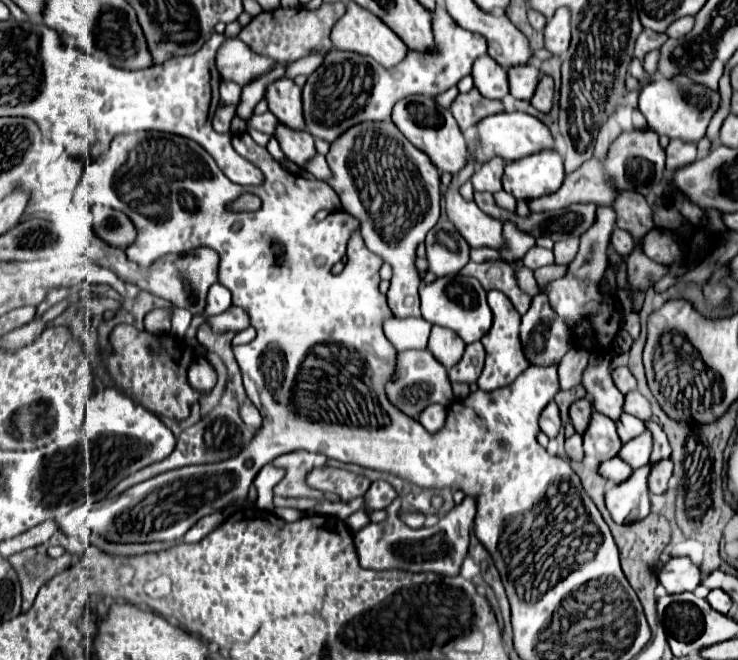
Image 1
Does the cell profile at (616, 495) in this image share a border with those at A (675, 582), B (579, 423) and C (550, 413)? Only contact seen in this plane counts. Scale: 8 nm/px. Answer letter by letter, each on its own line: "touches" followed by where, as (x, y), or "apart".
A: apart
B: apart
C: apart

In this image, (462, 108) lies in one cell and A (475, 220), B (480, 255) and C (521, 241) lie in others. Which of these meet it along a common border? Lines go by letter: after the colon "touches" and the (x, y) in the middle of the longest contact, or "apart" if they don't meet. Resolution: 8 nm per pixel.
A: apart
B: apart
C: apart

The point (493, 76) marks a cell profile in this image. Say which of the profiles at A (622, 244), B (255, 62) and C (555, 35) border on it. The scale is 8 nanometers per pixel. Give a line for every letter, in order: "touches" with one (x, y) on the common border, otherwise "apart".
A: apart
B: apart
C: apart

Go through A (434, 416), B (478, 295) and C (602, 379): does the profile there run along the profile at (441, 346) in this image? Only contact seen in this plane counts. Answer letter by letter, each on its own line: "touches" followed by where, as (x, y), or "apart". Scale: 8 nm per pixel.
A: apart
B: touches (452, 331)
C: apart

